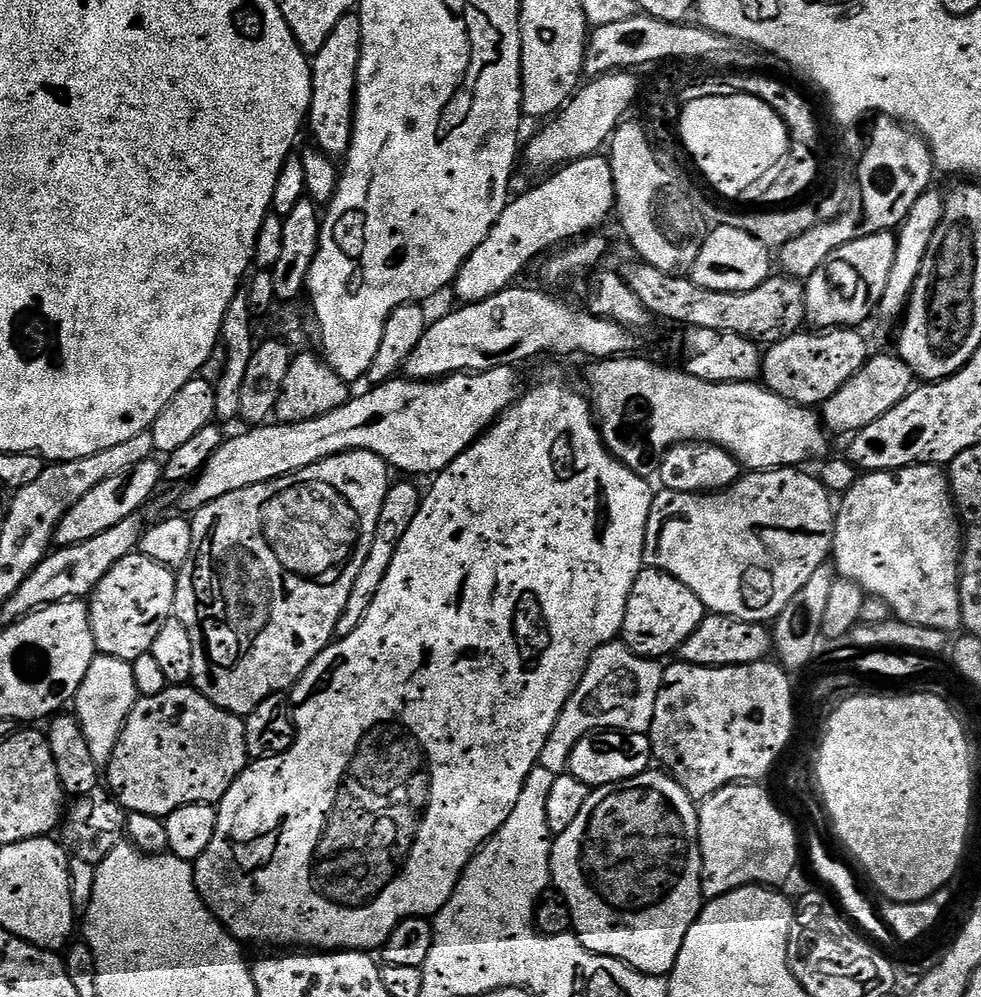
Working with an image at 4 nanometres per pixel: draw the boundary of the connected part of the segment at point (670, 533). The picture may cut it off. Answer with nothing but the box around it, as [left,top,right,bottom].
[644,467,833,624]

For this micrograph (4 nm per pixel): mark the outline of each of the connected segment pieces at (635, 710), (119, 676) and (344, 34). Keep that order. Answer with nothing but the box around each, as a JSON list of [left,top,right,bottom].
[[539,642,665,774],[74,655,138,765],[307,14,362,158]]

